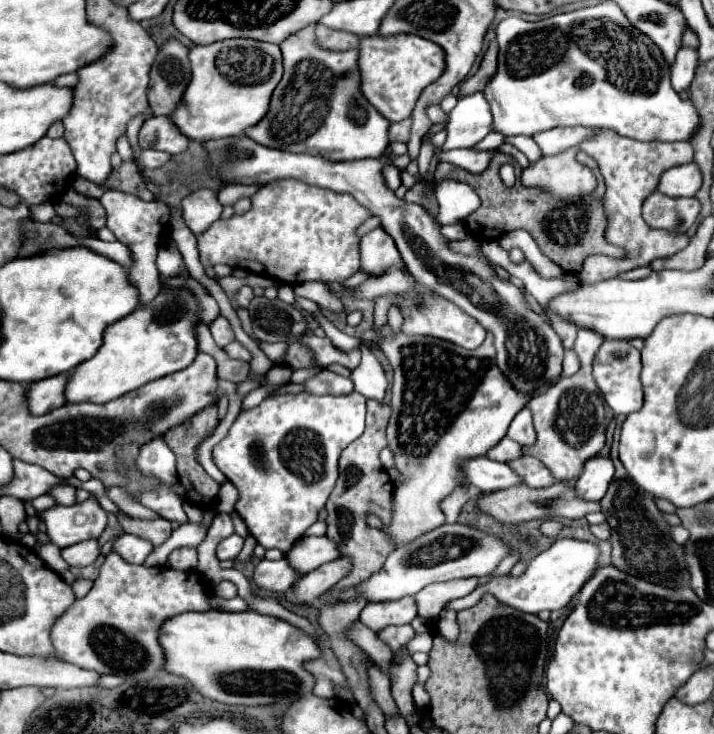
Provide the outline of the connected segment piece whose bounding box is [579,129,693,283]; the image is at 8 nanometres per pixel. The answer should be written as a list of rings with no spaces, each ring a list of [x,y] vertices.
[[[597,129],[597,133],[579,143],[579,151],[585,151],[589,157],[593,157],[599,165],[599,171],[607,183],[605,193],[605,209],[607,209],[607,241],[615,247],[621,247],[627,255],[623,259],[607,257],[607,255],[593,255],[583,263],[583,281],[585,283],[597,283],[611,277],[617,277],[625,269],[635,269],[641,265],[649,265],[655,257],[669,257],[671,253],[677,253],[683,249],[689,241],[685,233],[671,233],[665,229],[651,229],[643,217],[641,217],[641,203],[647,195],[651,195],[657,189],[659,177],[663,171],[691,163],[693,161],[693,149],[691,143],[643,143],[635,139],[627,139],[617,135],[611,129]]]

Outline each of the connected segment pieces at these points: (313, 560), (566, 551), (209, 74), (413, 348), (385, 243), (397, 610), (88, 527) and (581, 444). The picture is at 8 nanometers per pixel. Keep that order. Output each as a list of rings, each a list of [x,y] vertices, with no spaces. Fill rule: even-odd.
[[[301,537],[287,553],[285,559],[299,575],[305,575],[339,557],[339,549],[329,537]]]
[[[559,539],[555,541],[547,551],[539,553],[529,561],[529,567],[523,575],[495,575],[481,587],[477,587],[473,593],[449,602],[445,609],[461,610],[474,606],[483,595],[493,595],[497,601],[501,601],[507,607],[519,609],[523,613],[539,615],[541,611],[555,611],[565,607],[575,593],[583,587],[583,583],[591,577],[591,573],[597,569],[597,557],[599,549],[595,543],[577,541],[577,539]]]
[[[227,39],[211,45],[195,45],[189,51],[189,61],[191,61],[191,81],[181,97],[181,103],[173,109],[169,119],[187,139],[199,143],[241,135],[247,127],[255,125],[255,121],[261,121],[269,109],[271,93],[281,81],[281,73],[283,73],[279,45],[265,41],[251,41],[251,39]]]
[[[395,307],[389,309],[387,319],[391,329],[395,331],[393,339],[381,343],[381,349],[391,361],[395,371],[393,397],[391,397],[393,415],[387,425],[387,441],[395,457],[395,469],[403,475],[403,481],[395,485],[393,491],[393,499],[391,499],[393,517],[391,523],[387,525],[387,535],[395,547],[401,547],[445,525],[445,513],[441,509],[441,501],[449,497],[457,487],[469,487],[467,477],[463,475],[461,469],[461,461],[485,457],[487,451],[493,449],[505,437],[509,421],[525,407],[527,397],[523,393],[515,393],[515,389],[511,389],[511,385],[507,385],[507,379],[499,373],[499,367],[495,365],[493,335],[489,331],[483,345],[469,351],[443,339],[405,335],[401,331],[403,315]]]
[[[381,227],[361,237],[359,255],[361,255],[361,271],[369,273],[371,277],[383,275],[393,265],[405,267],[393,239]]]
[[[401,597],[395,601],[377,601],[367,603],[361,611],[361,623],[367,625],[373,633],[389,625],[405,625],[417,617],[417,603],[413,597]]]
[[[93,495],[73,507],[57,505],[47,509],[39,517],[43,517],[43,523],[47,525],[51,543],[55,543],[59,549],[87,539],[99,539],[107,527],[107,515]]]
[[[579,329],[575,339],[575,353],[581,361],[581,369],[571,377],[561,377],[543,395],[533,397],[527,407],[533,413],[533,423],[537,431],[537,443],[531,449],[523,449],[525,455],[541,459],[555,479],[577,477],[587,459],[595,457],[605,445],[605,429],[613,419],[611,409],[607,409],[601,393],[591,375],[591,363],[603,339],[589,329]]]

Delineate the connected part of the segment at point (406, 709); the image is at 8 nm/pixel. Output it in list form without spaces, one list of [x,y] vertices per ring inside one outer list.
[[[403,659],[399,665],[391,665],[393,699],[399,703],[403,717],[411,715],[411,711],[415,709],[415,703],[411,699],[411,687],[415,685],[415,677],[417,677],[415,669],[417,665],[413,663],[413,659]]]

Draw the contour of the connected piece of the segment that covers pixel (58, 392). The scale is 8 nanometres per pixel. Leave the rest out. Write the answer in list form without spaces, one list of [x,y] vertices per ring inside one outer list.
[[[55,375],[41,381],[35,381],[27,389],[27,407],[31,415],[43,415],[65,405],[63,389],[67,383],[67,375]]]

